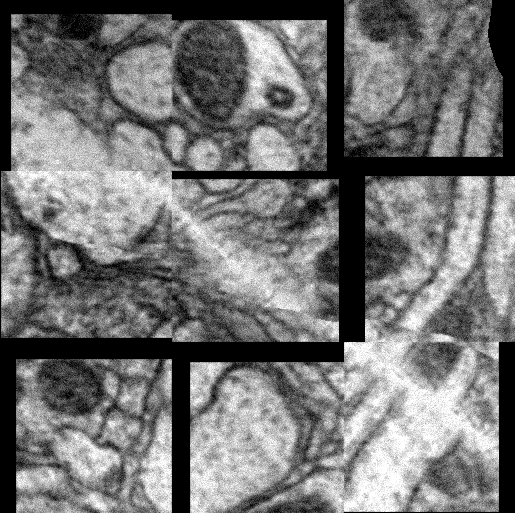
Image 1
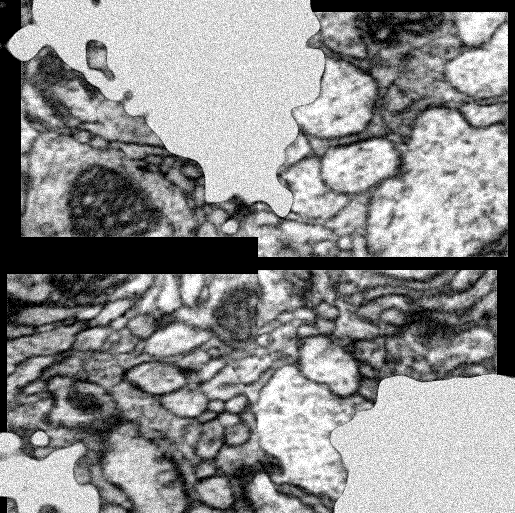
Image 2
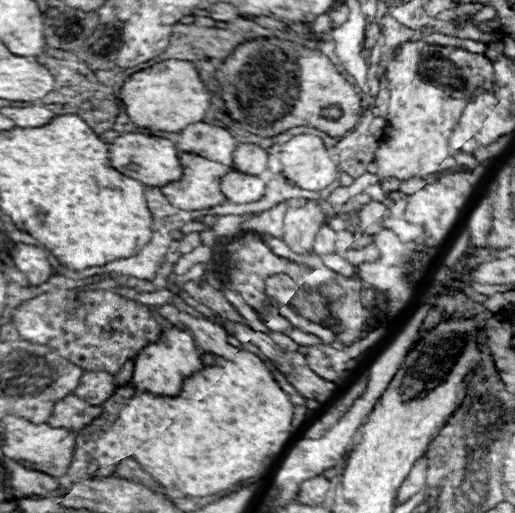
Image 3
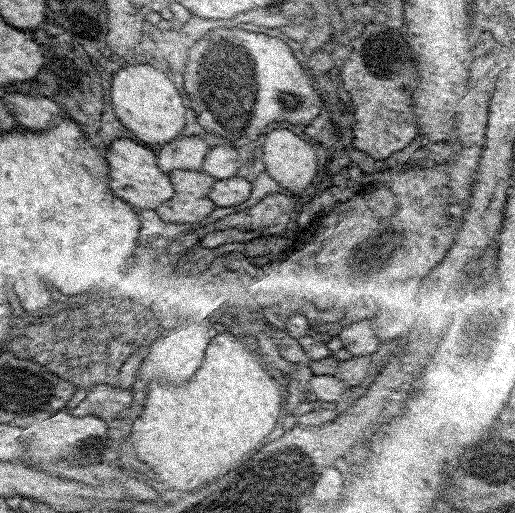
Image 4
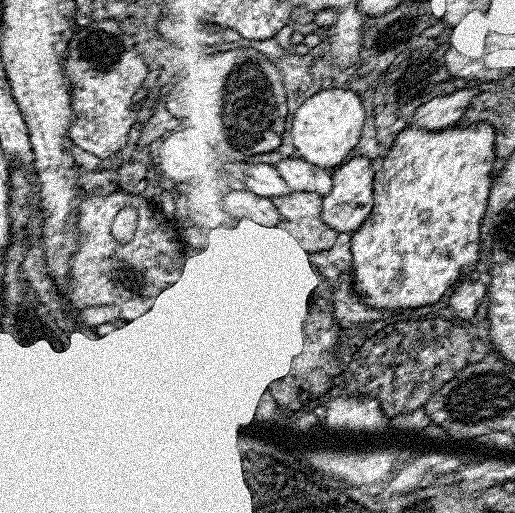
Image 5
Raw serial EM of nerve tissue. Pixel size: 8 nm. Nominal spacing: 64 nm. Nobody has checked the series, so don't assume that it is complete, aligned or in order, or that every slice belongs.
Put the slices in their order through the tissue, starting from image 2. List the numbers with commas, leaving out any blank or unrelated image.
2, 3, 1, 4, 5

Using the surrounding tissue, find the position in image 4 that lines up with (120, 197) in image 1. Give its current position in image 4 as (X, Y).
(96, 225)

